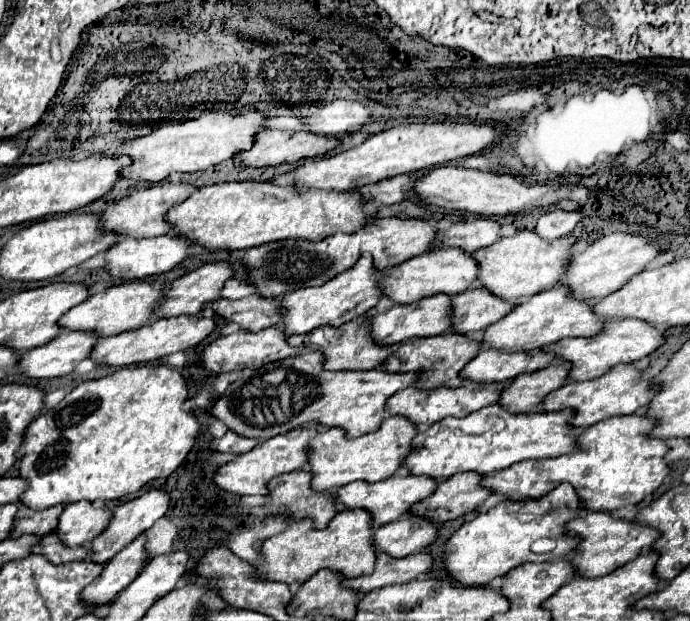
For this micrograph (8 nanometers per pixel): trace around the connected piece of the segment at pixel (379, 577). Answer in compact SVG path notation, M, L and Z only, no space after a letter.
M378 552L376 554L376 566L374 572L368 576L358 576L358 578L348 578L342 582L344 588L350 588L354 592L366 594L370 590L388 586L388 584L404 584L416 580L420 574L426 574L432 566L432 556L430 554L412 554L406 558L390 558L388 554Z

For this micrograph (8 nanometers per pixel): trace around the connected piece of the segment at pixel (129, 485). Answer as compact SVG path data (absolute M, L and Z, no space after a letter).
M126 366L110 376L78 384L56 408L42 412L30 422L24 436L24 456L20 460L20 478L28 482L20 504L30 510L44 510L56 504L78 500L118 500L138 492L156 478L170 476L186 458L200 432L196 418L182 410L188 388L184 378L170 366Z

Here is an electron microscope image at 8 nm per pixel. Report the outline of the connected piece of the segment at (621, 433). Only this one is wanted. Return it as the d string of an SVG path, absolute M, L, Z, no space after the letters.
M640 414L614 416L586 428L578 438L578 448L570 454L546 460L524 460L490 476L484 476L480 486L488 488L492 494L500 494L512 502L522 498L542 498L560 482L574 486L582 508L594 512L612 512L622 506L640 504L648 494L652 494L668 474L668 464L664 460L668 446L666 440L648 438L646 434L654 428L650 418Z

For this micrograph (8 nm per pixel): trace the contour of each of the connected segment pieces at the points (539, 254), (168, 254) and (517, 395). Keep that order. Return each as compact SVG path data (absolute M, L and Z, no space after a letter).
M522 230L510 238L500 238L488 248L480 248L472 252L480 270L478 270L478 284L488 292L496 294L498 298L528 298L538 294L540 290L552 288L558 284L560 276L564 274L566 262L570 258L570 246L574 238L558 238L558 240L544 240L534 232Z
M156 236L156 238L142 238L142 240L134 240L134 238L120 238L118 244L112 244L108 248L108 252L104 252L104 270L112 276L112 278L120 278L120 280L142 280L148 276L156 276L156 274L164 274L168 270L172 270L176 264L180 264L188 252L194 246L188 244L184 238L180 236Z
M552 364L544 370L522 374L504 384L496 404L512 412L534 412L540 408L542 400L556 388L568 382L568 364Z

